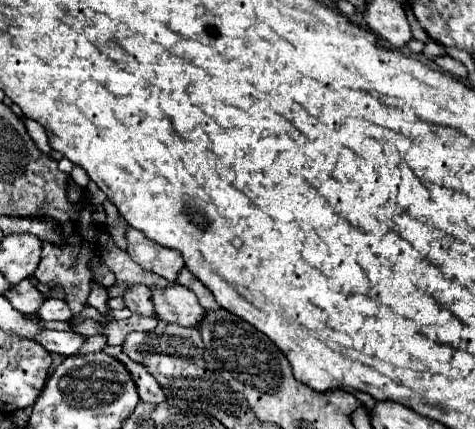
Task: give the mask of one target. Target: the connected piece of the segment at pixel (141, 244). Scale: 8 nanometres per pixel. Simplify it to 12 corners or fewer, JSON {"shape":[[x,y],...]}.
{"shape":[[128,227],[128,255],[146,271],[176,281],[180,251],[150,243]]}

